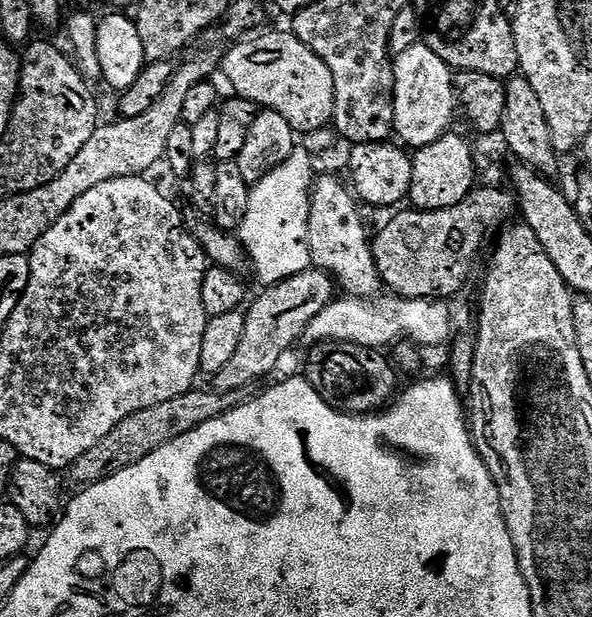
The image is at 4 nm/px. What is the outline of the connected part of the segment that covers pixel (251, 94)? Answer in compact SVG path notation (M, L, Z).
M291 30L285 32L267 32L256 40L243 38L230 45L221 60L221 72L231 83L231 92L236 96L253 102L263 110L270 110L281 114L285 122L297 134L306 134L313 130L321 130L332 123L334 114L334 80L329 66L322 61L304 42L299 41Z

